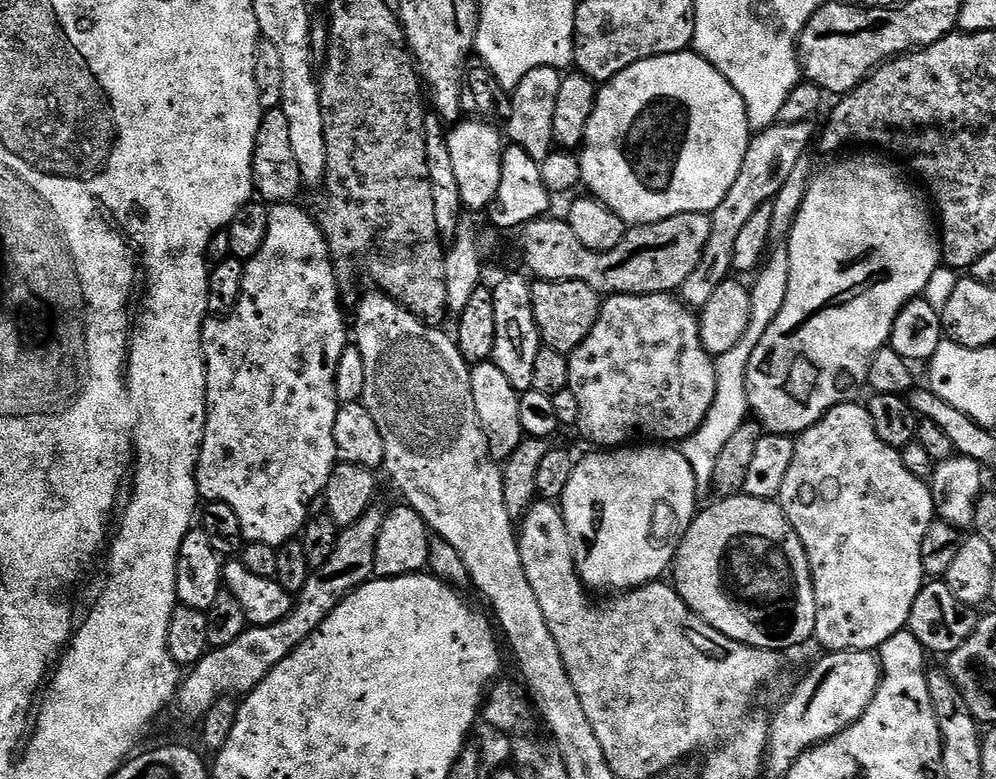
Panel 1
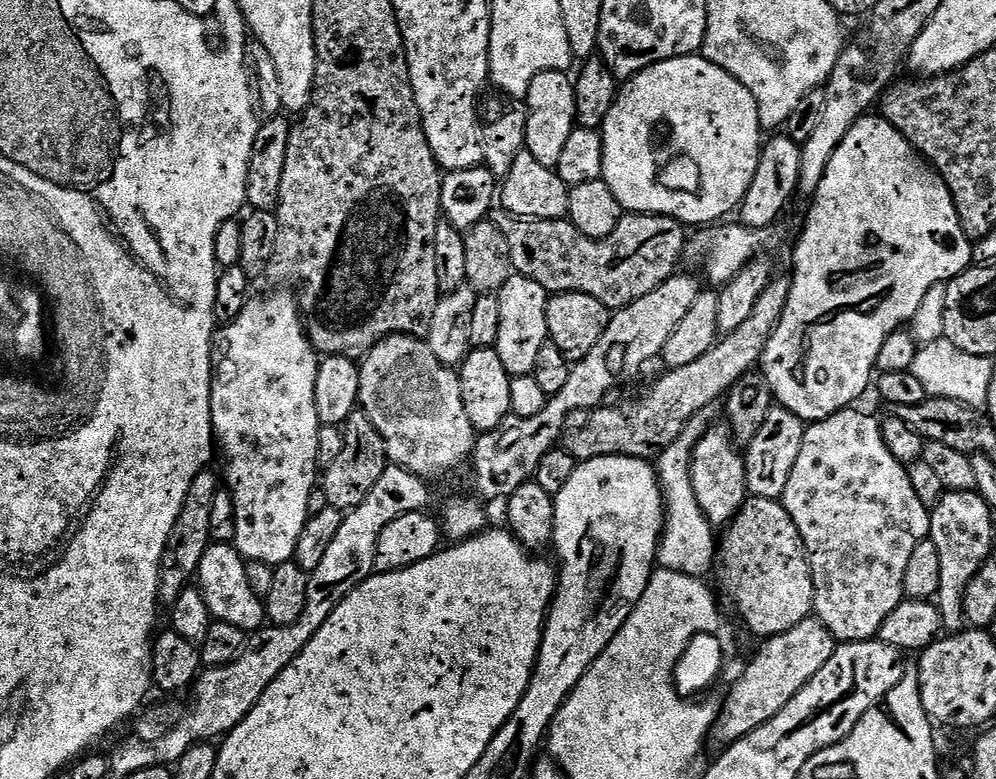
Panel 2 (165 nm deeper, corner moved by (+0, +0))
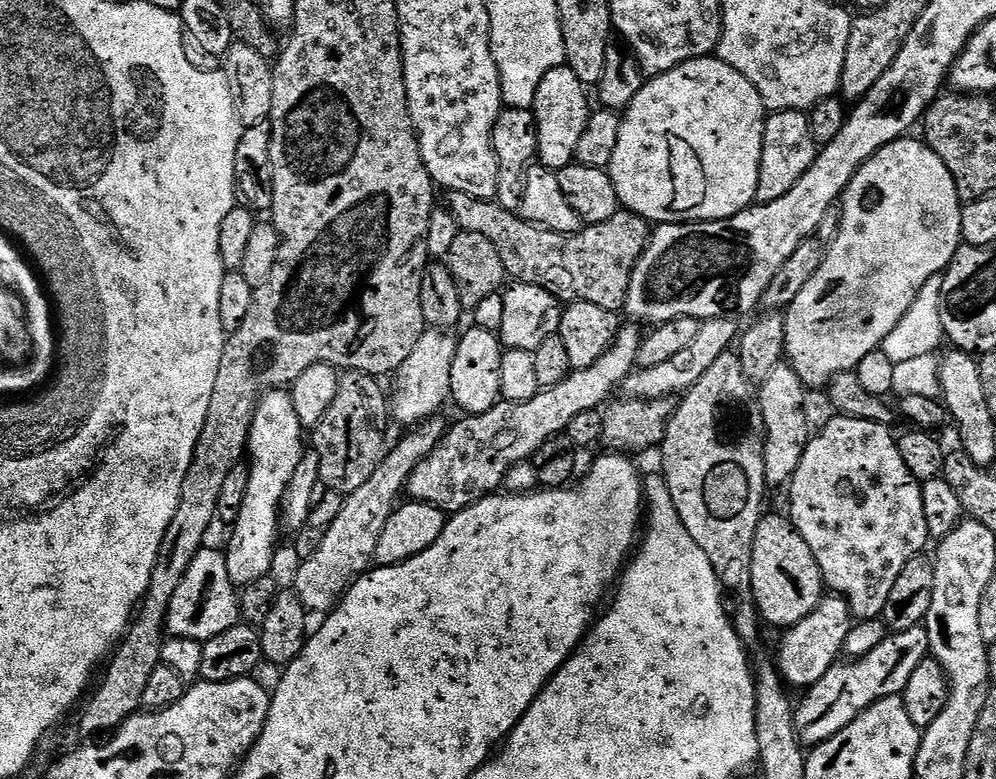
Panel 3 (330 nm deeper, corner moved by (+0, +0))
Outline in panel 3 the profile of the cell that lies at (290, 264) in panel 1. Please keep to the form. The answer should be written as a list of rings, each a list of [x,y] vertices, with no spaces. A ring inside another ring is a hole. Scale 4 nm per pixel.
[[[284,390],[264,393],[260,397],[248,435],[246,456],[250,461],[250,486],[246,489],[246,502],[242,502],[242,510],[231,529],[232,537],[224,552],[230,582],[234,582],[237,589],[250,586],[250,582],[273,571],[276,539],[282,533],[284,495],[290,486],[290,478],[294,478],[294,470],[298,470],[298,462],[306,451],[305,437],[303,440],[300,435],[302,429],[298,414],[294,414],[291,395]]]

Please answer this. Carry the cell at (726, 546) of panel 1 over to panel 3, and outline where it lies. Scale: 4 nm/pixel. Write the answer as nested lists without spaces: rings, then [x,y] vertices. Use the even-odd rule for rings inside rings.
[[[784,514],[781,516],[768,515],[761,515],[752,547],[752,594],[755,607],[758,609],[763,623],[765,625],[773,624],[774,627],[780,628],[779,630],[787,630],[792,625],[802,622],[802,618],[806,618],[816,609],[826,595],[826,585],[824,575],[820,572],[820,567],[810,546],[806,546],[802,534],[791,519]]]

